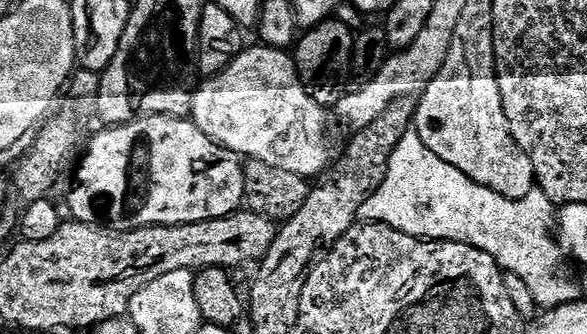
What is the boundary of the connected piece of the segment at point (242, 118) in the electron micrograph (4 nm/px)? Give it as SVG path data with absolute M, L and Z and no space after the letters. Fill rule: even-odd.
M248 46L226 68L216 71L212 75L215 77L204 88L202 85L195 92L193 119L207 135L224 146L234 146L244 157L256 156L263 160L259 162L285 162L285 167L291 172L299 172L308 178L322 177L333 160L327 149L327 112L311 97L290 51L270 46L258 47Z

